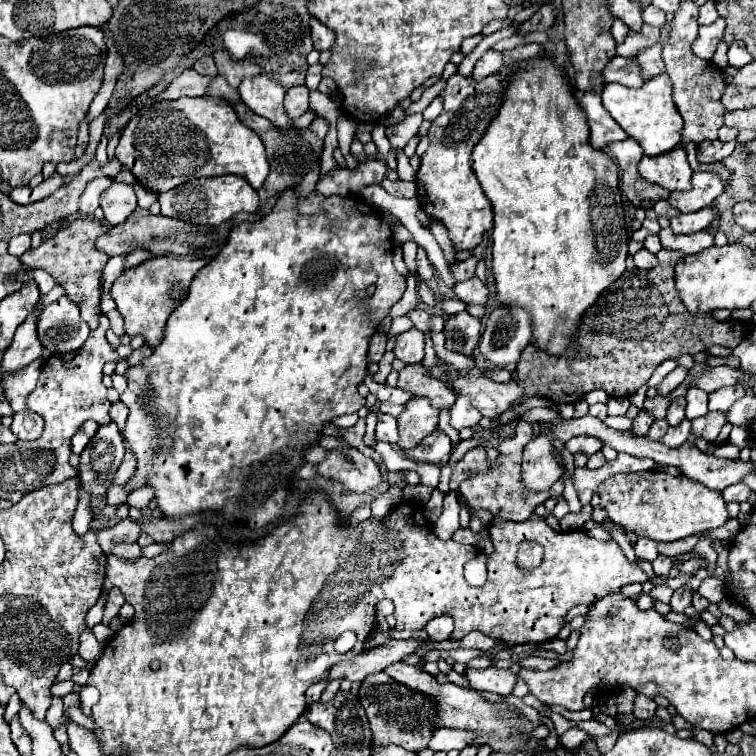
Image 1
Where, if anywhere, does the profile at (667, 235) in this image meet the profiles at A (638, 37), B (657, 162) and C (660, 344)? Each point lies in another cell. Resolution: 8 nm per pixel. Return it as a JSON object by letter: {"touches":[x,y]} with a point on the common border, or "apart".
{"A":"apart","B":"apart","C":{"touches":[673,250]}}

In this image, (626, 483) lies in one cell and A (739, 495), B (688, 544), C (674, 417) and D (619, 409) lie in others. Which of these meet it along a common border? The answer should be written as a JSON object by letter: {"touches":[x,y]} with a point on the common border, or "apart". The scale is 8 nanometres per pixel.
{"A":{"touches":[722,497]},"B":{"touches":[678,539]},"C":"apart","D":"apart"}

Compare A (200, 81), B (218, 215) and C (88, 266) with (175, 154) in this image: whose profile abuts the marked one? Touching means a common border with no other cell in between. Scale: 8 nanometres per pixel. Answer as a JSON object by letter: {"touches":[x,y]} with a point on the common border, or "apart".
{"A":{"touches":[180,97]},"B":{"touches":[213,176]},"C":"apart"}

